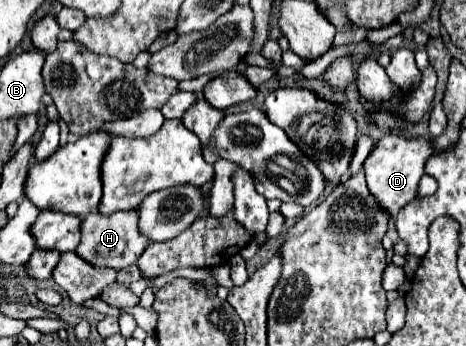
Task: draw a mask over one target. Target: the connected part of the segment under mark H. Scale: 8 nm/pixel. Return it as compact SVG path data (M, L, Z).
M136 209L118 211L112 215L100 215L96 211L96 213L90 213L88 217L84 217L80 227L82 227L82 241L76 249L76 253L82 255L82 259L90 261L96 267L124 269L124 267L136 263L138 257L142 255L142 251L150 243L150 239L146 235L142 235L138 229L138 211Z

